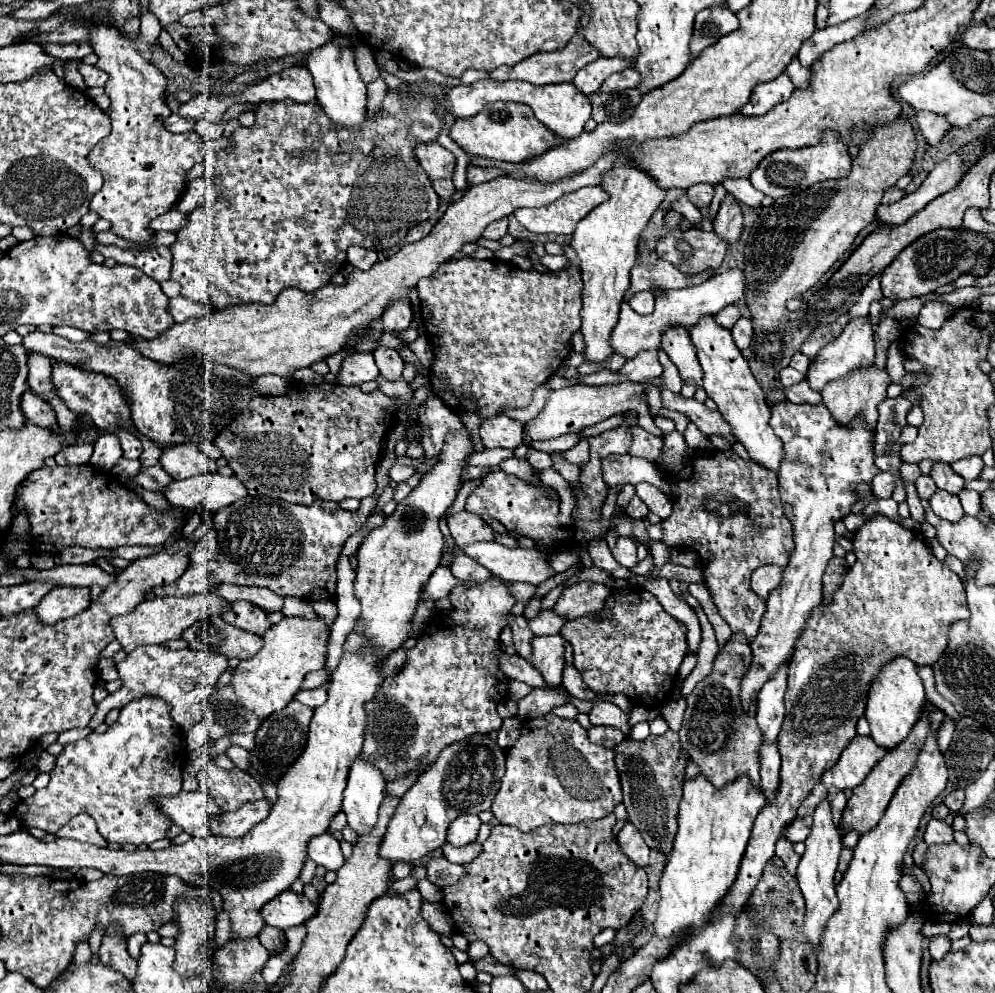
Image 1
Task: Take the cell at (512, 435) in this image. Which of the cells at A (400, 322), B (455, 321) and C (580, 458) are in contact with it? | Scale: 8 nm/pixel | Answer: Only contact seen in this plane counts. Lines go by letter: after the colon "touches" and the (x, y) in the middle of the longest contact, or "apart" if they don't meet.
A: apart
B: touches (492, 417)
C: apart

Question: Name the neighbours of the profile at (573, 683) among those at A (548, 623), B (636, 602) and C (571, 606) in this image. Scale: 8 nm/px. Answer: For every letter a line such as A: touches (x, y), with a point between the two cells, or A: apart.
A: apart
B: touches (583, 680)
C: apart

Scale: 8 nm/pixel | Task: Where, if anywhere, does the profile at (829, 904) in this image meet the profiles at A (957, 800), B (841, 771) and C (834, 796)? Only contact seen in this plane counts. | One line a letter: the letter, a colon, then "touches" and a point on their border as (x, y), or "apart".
A: apart
B: touches (818, 805)
C: touches (832, 814)

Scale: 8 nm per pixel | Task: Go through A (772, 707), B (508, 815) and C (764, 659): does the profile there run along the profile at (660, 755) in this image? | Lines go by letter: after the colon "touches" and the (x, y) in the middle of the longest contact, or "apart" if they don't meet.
A: apart
B: touches (618, 774)
C: apart

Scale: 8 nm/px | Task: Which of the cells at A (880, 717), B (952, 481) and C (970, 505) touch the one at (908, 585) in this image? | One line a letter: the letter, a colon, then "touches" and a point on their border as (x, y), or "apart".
A: touches (879, 672)
B: apart
C: apart

